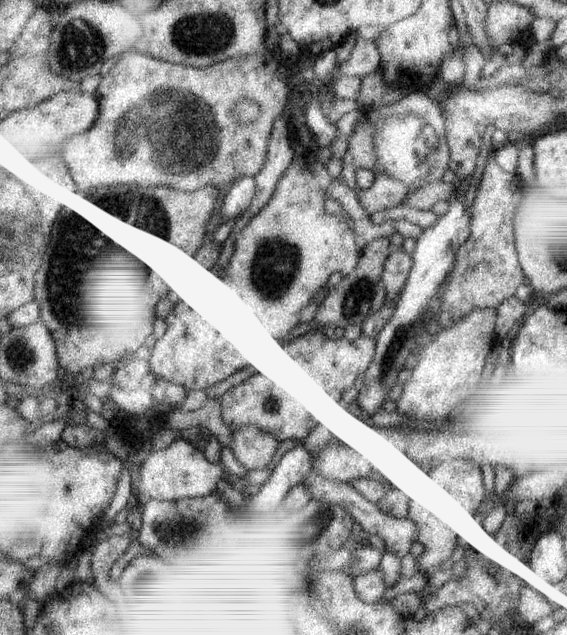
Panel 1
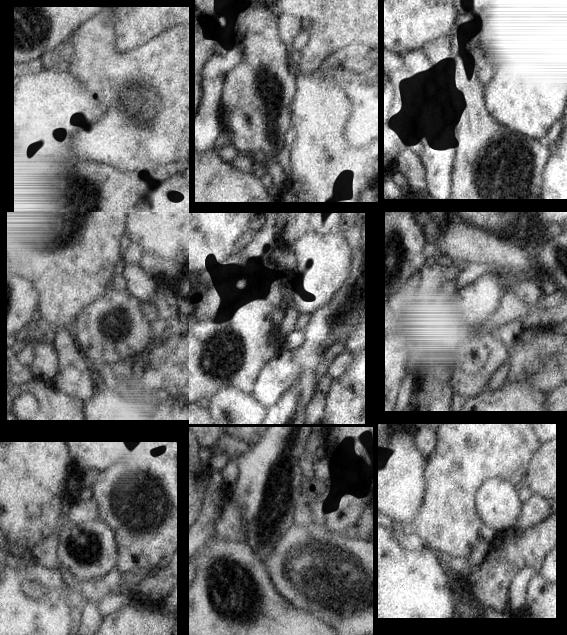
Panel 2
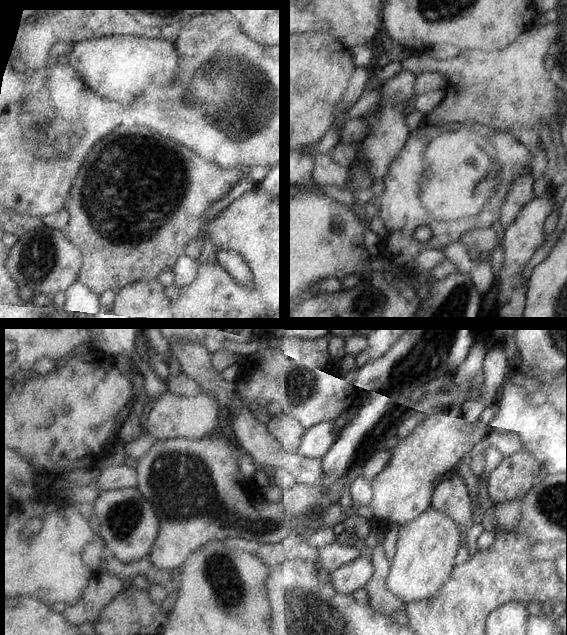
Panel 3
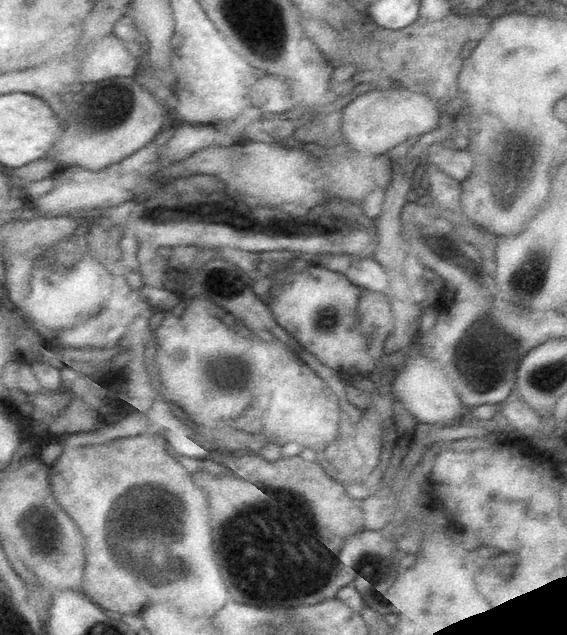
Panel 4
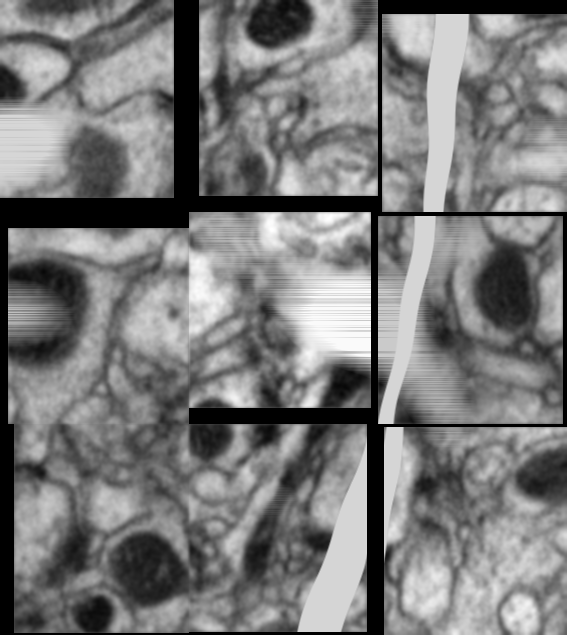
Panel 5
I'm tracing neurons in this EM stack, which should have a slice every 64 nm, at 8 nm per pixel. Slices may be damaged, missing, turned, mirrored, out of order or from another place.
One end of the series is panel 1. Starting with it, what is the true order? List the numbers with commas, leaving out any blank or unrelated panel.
1, 4, 3, 5, 2

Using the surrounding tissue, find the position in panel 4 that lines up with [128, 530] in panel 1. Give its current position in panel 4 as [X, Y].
[498, 412]

